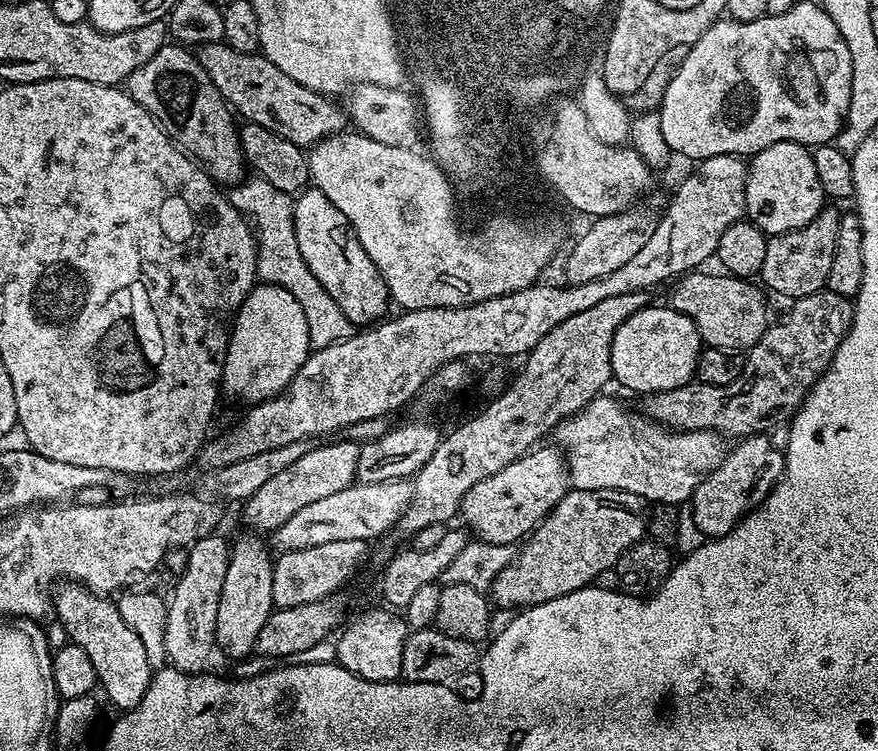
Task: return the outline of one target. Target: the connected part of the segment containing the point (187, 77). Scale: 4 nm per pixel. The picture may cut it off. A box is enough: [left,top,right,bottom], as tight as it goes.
[126,42,246,186]

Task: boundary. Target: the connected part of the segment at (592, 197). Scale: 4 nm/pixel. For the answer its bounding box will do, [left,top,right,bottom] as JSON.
[544,103,653,218]

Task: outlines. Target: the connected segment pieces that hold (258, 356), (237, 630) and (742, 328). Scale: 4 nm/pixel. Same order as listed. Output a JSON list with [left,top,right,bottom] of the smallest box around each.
[[224,283,310,405],[216,534,274,660],[670,270,770,354]]

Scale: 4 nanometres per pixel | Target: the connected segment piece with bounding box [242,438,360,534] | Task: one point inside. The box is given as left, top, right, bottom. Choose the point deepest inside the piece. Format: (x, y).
(324, 470)

